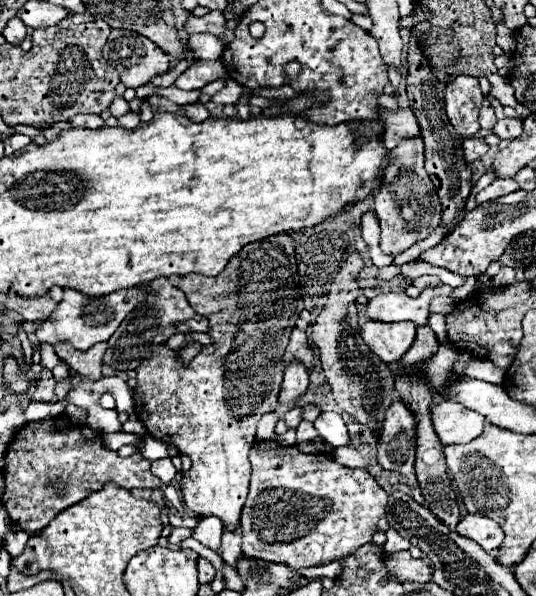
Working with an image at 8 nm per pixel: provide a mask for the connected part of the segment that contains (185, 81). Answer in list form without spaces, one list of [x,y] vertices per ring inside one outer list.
[[[217,59],[217,61],[197,61],[175,81],[175,85],[179,89],[191,91],[191,89],[203,89],[207,83],[217,81],[217,79],[227,79],[227,73],[223,69],[221,59]]]

